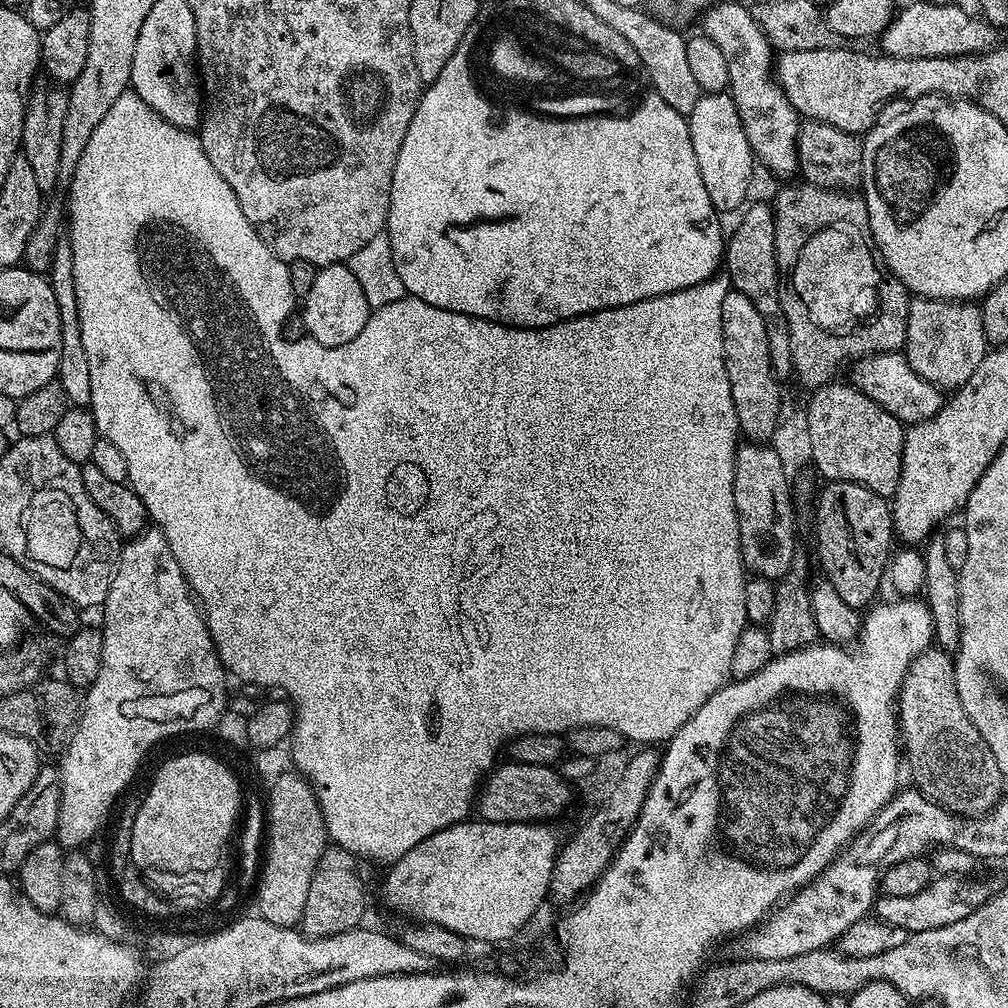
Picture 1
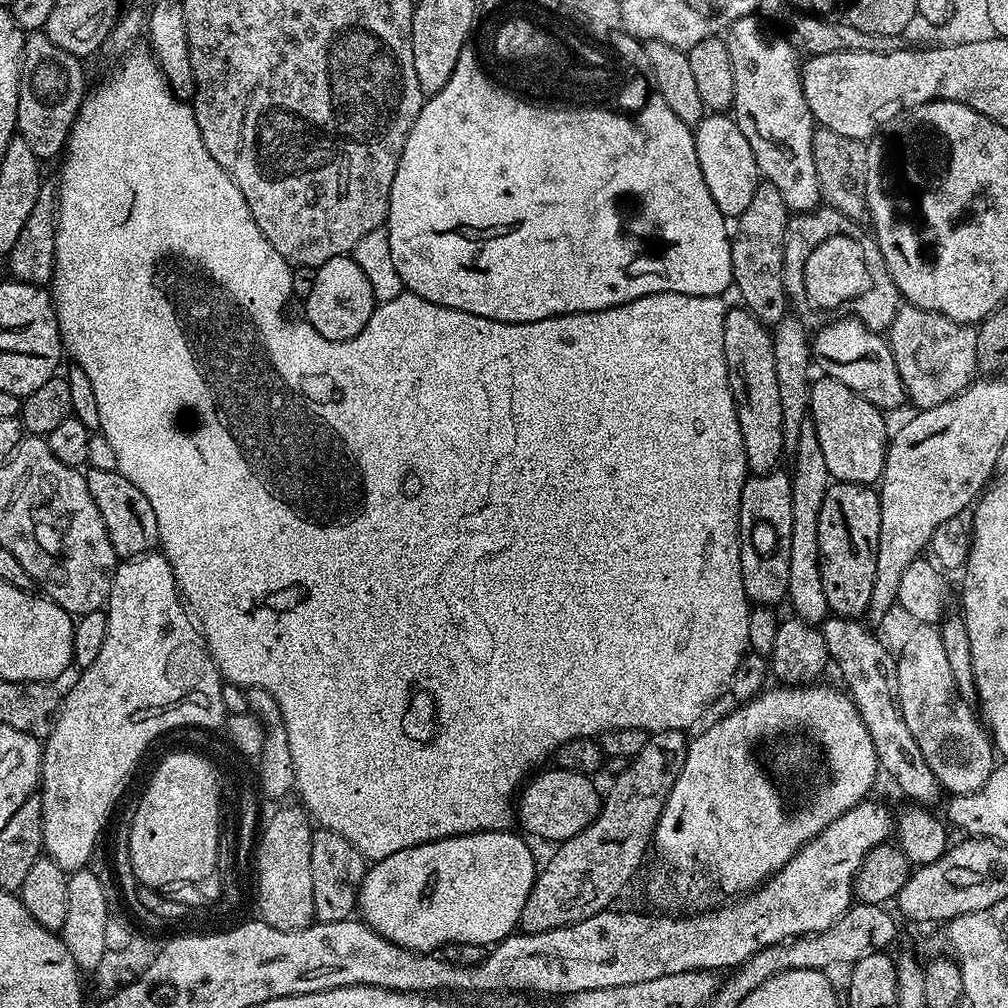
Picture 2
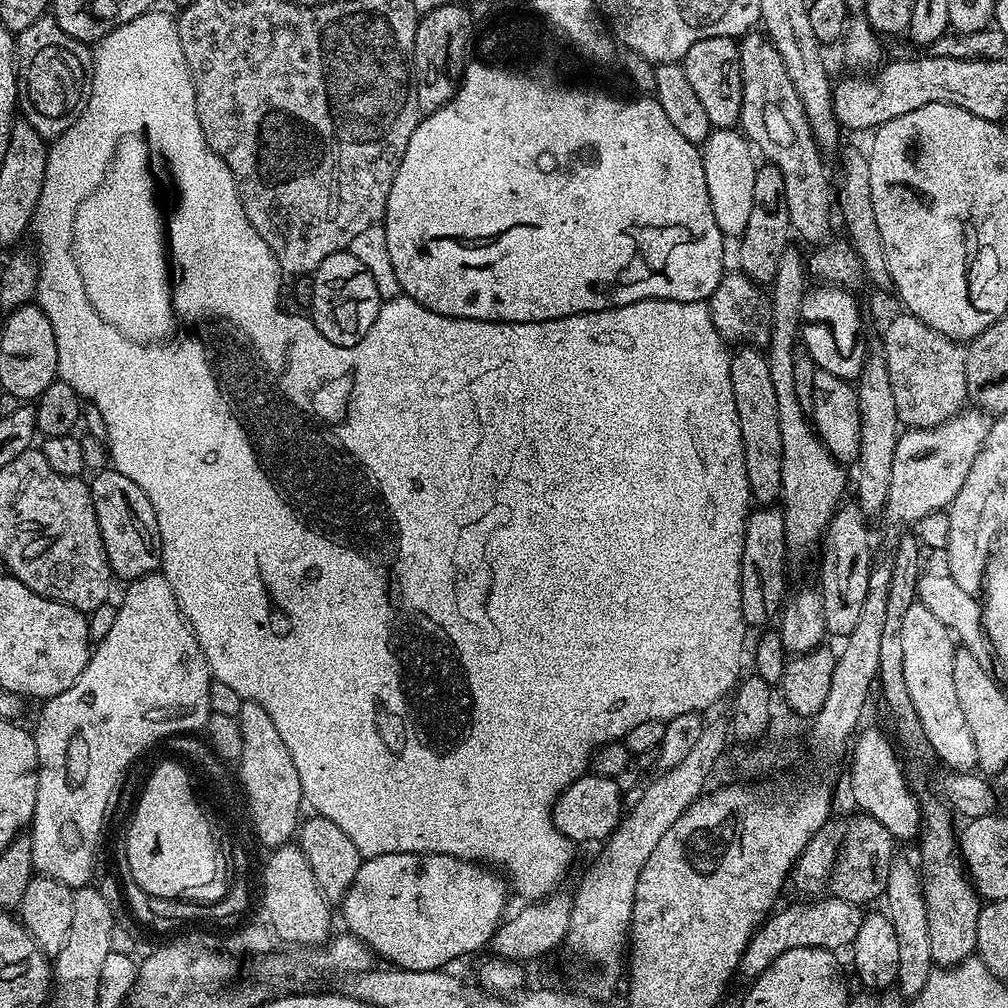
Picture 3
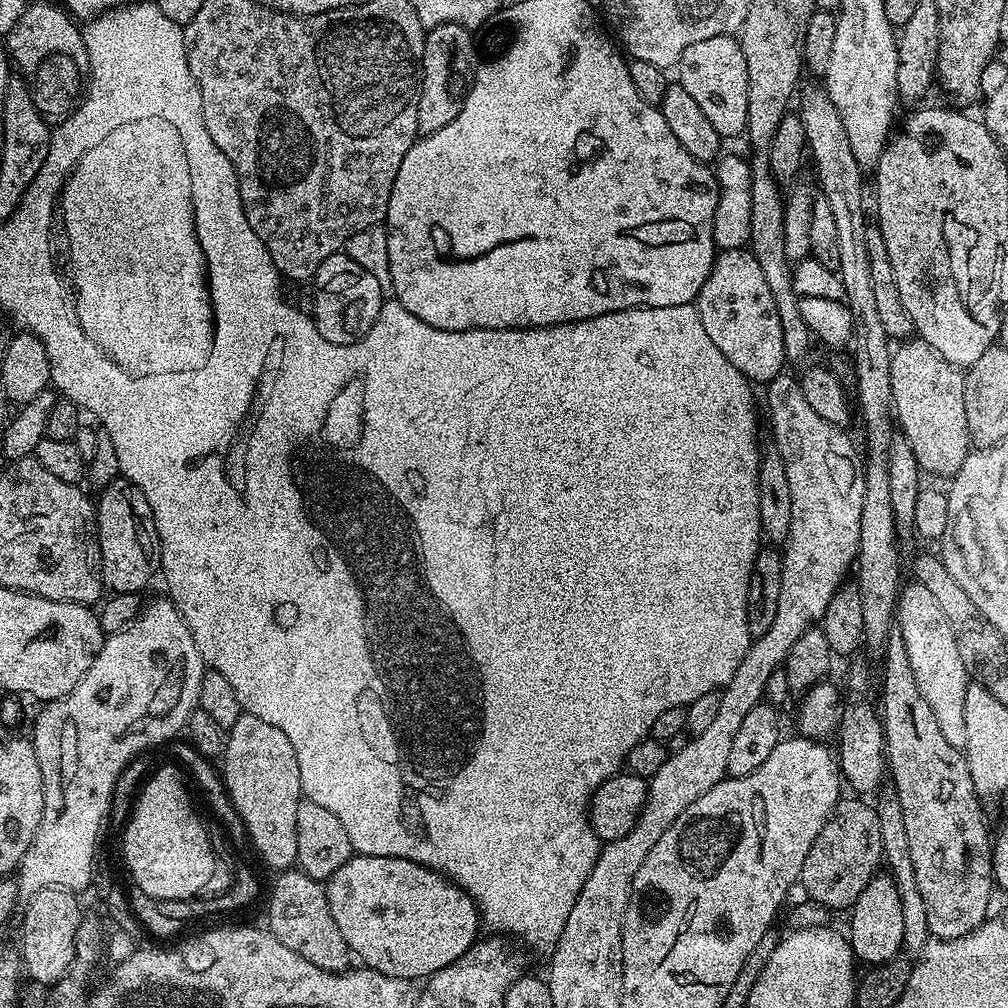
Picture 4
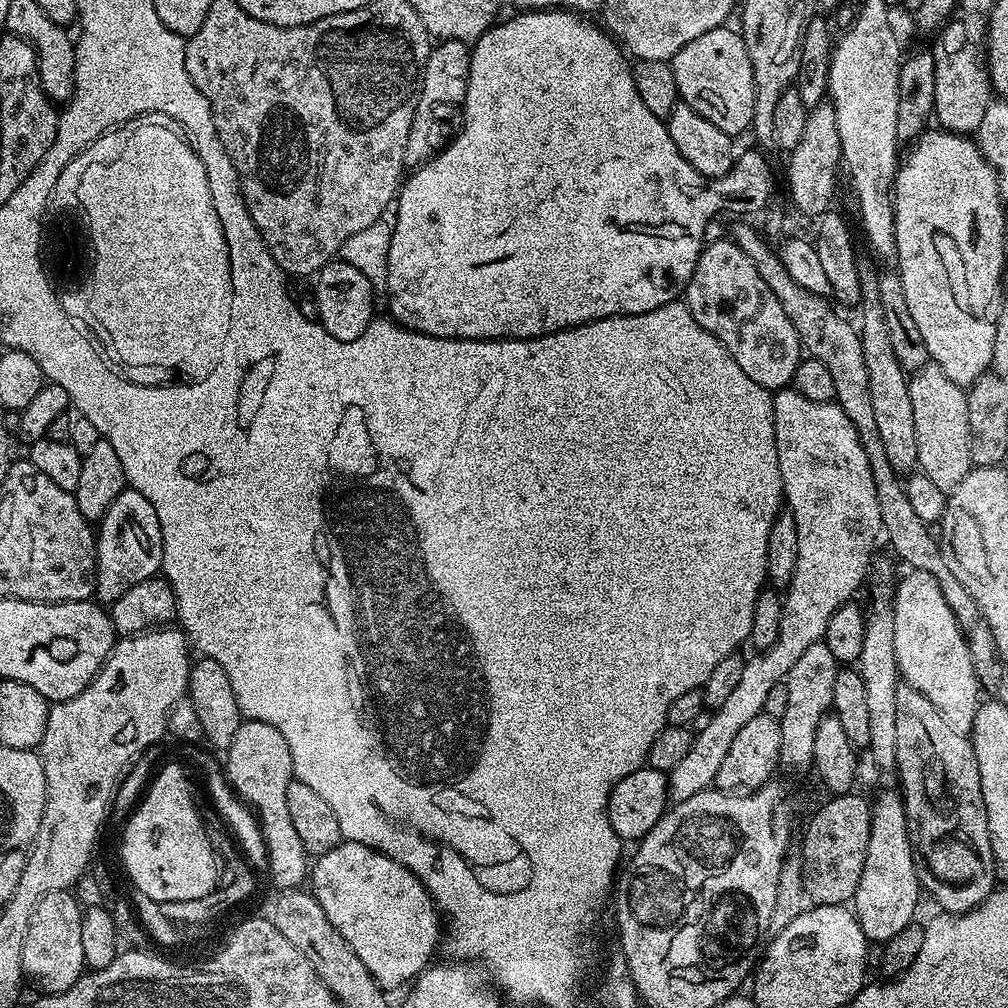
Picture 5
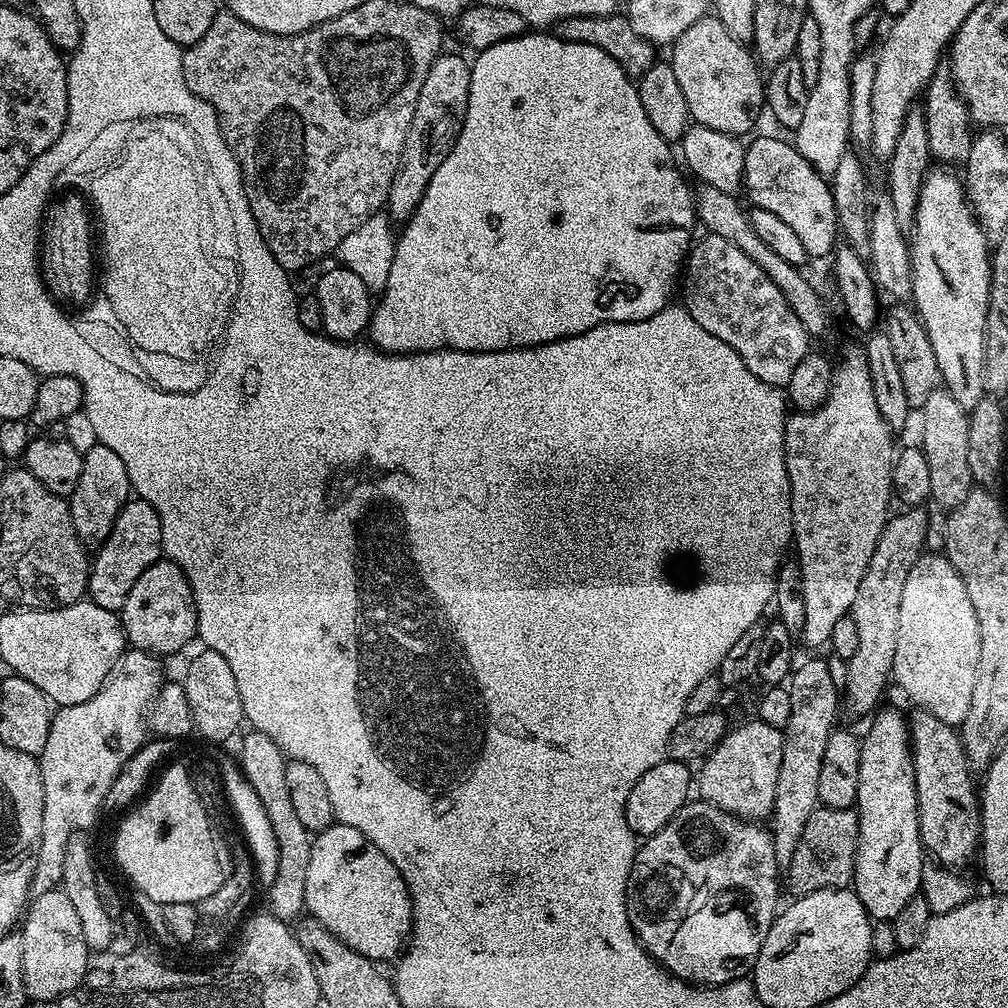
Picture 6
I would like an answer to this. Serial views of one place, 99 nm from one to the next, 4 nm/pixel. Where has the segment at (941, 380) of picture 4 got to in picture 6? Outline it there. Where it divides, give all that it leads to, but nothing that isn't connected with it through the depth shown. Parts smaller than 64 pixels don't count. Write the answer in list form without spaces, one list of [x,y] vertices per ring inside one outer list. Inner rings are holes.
[[[947,390],[931,392],[922,406],[922,412],[924,412],[924,421],[920,424],[920,436],[924,439],[922,449],[930,470],[931,499],[937,500],[944,510],[951,510],[962,502],[966,502],[966,498],[974,490],[969,467],[969,439],[967,437],[969,413],[964,412],[962,406],[958,406],[958,402],[954,402],[954,398],[950,398]]]

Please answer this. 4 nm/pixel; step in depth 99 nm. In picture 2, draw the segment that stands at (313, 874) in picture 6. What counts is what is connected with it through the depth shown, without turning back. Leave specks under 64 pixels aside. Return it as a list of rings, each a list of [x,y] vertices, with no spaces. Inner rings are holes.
[[[512,830],[471,832],[410,846],[375,861],[362,878],[359,919],[382,938],[412,952],[436,952],[450,944],[499,944],[517,931],[538,871],[538,860],[536,864],[531,846],[523,840],[523,835],[520,836],[515,836]]]

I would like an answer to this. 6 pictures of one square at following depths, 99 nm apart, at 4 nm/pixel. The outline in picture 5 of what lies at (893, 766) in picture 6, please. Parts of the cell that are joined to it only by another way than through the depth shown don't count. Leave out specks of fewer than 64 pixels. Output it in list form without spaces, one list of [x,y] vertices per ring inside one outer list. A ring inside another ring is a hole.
[[[896,790],[884,792],[877,800],[871,801],[871,806],[870,843],[866,845],[866,866],[862,866],[862,878],[858,878],[854,911],[858,926],[862,926],[862,934],[873,945],[882,946],[917,919],[916,907],[922,897],[922,881],[912,857],[903,795]]]

